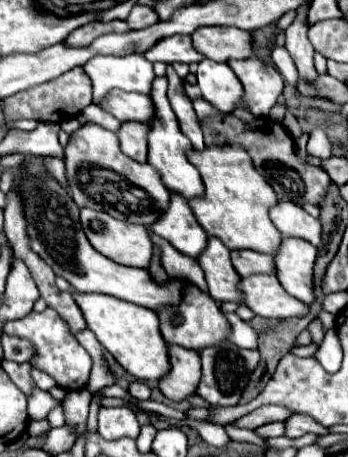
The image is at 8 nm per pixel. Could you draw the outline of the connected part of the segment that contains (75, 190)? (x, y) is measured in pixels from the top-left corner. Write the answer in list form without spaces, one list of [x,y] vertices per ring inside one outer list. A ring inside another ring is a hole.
[[[83,125],[71,135],[65,147],[65,167],[71,183],[71,197],[77,207],[105,211],[115,219],[145,227],[151,227],[169,207],[171,193],[161,185],[159,173],[155,173],[149,163],[141,165],[127,157],[119,147],[117,135],[101,125]]]

